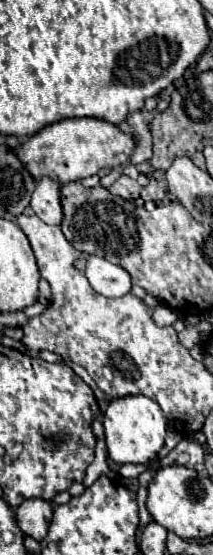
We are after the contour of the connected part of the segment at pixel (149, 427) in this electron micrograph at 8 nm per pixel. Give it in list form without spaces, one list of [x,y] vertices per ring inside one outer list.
[[[134,395],[134,397],[122,397],[108,403],[104,411],[104,433],[106,433],[106,447],[112,461],[118,465],[134,463],[134,465],[146,465],[156,459],[158,451],[164,447],[166,439],[166,419],[158,407],[156,401]]]

